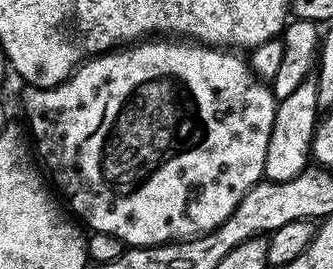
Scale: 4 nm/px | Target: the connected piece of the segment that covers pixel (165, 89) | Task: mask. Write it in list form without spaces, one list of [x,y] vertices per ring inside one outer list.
[[[147,38],[112,52],[104,52],[101,56],[87,58],[68,79],[54,88],[25,89],[26,93],[22,96],[22,104],[26,107],[25,123],[28,125],[37,159],[41,163],[42,160],[46,163],[45,171],[48,176],[50,171],[49,179],[52,184],[54,179],[53,187],[61,193],[64,200],[66,195],[65,203],[69,211],[90,232],[112,234],[122,241],[123,245],[131,248],[153,248],[156,244],[191,240],[192,237],[210,232],[224,223],[228,214],[232,214],[232,210],[240,206],[240,198],[244,198],[244,194],[248,194],[248,190],[263,179],[262,171],[268,154],[268,138],[272,134],[272,122],[278,101],[274,98],[273,87],[267,81],[261,80],[250,69],[249,63],[238,56],[241,55],[237,51],[227,50],[222,46],[187,42],[182,38]]]

